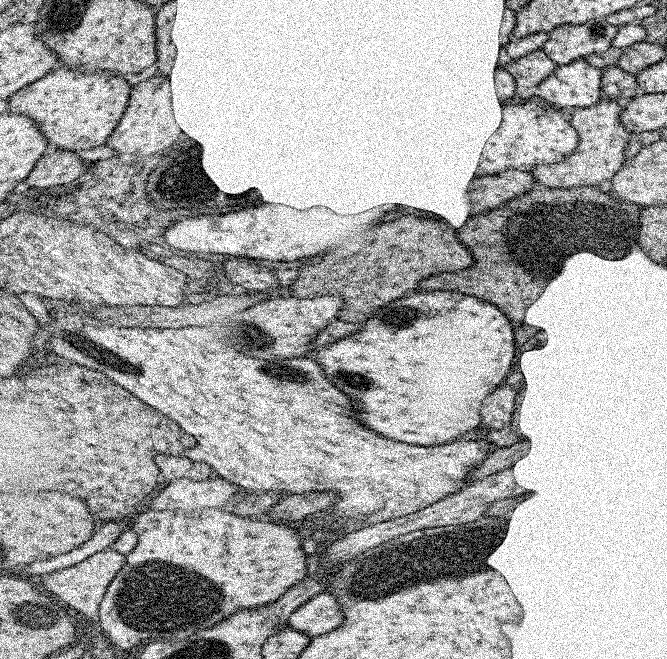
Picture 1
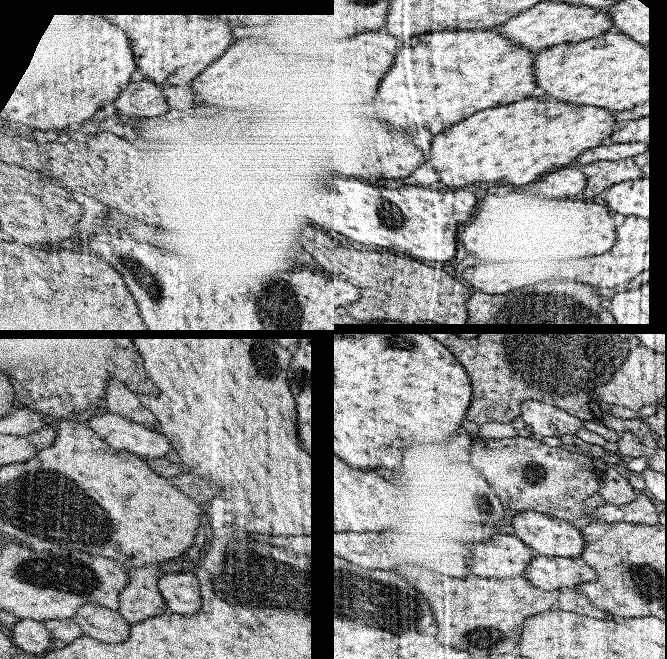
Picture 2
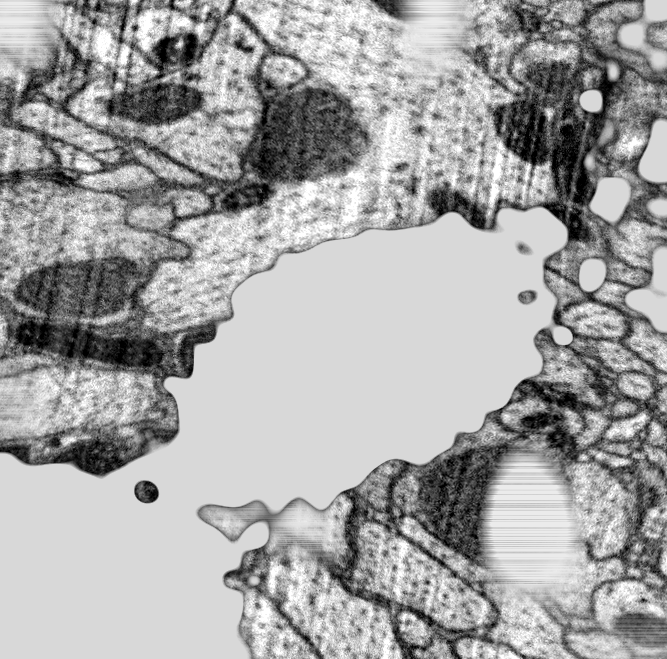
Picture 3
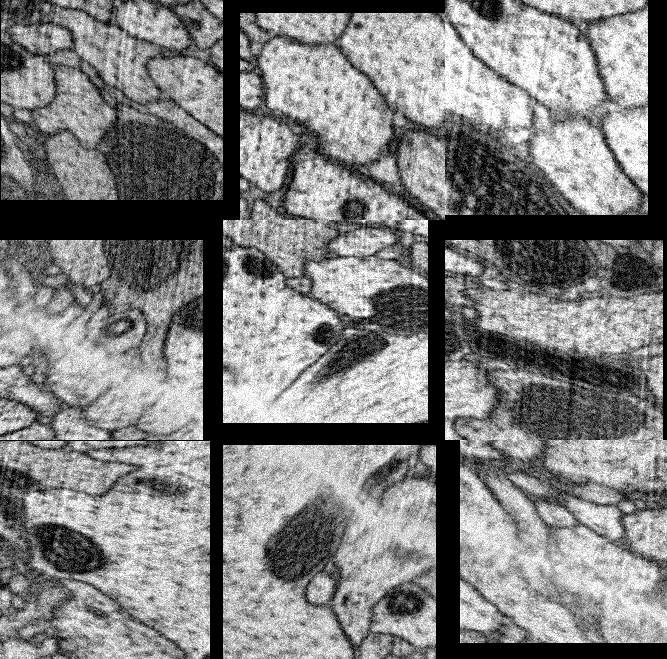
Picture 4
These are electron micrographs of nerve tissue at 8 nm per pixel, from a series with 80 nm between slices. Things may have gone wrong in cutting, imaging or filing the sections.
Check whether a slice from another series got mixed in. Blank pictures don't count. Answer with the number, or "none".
none

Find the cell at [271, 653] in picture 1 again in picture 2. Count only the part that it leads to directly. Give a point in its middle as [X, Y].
[78, 494]

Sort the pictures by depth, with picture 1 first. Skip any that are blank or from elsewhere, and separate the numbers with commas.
1, 2, 3, 4

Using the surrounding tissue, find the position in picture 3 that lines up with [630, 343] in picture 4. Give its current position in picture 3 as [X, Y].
[22, 378]

